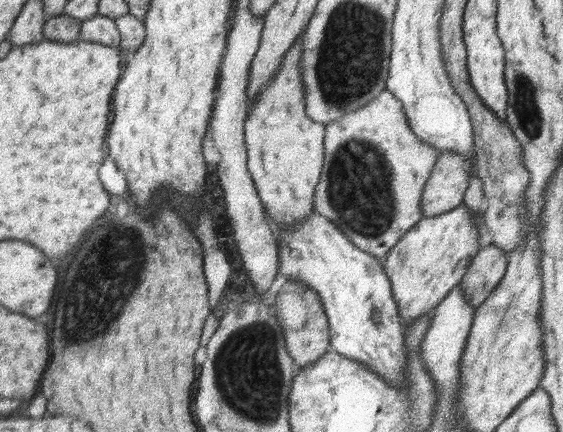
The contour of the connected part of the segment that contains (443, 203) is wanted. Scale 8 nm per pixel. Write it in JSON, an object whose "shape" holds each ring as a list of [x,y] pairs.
{"shape":[[[457,152],[440,153],[432,175],[423,188],[421,213],[423,218],[444,214],[463,202],[469,176],[474,174],[474,160]]]}

